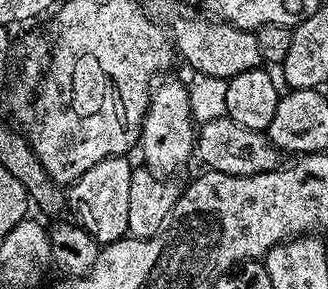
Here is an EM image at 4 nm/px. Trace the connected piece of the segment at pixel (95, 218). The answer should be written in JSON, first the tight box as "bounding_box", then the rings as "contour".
{"bounding_box":[67,155,134,246],"contour":[[[127,155],[108,156],[98,166],[90,166],[86,174],[82,174],[67,189],[67,211],[73,216],[75,223],[84,228],[97,244],[103,246],[122,240],[128,236],[130,222],[130,178],[134,167]]]}

